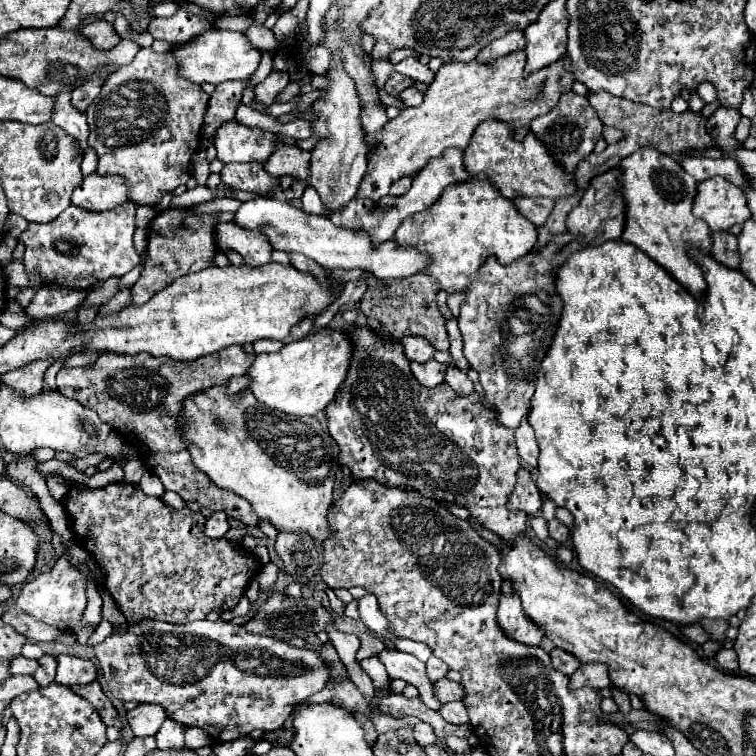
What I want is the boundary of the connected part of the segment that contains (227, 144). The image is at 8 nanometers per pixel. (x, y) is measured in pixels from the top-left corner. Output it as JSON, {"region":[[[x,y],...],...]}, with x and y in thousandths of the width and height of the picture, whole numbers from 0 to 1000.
{"region":[[[310,159],[296,161],[283,180],[288,212],[304,214],[352,214],[362,201],[362,177],[325,169]]]}

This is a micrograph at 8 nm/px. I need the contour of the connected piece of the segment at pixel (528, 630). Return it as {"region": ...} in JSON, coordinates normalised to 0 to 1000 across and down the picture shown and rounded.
{"region":[[[683,783],[664,788],[661,791],[661,802],[659,802],[659,825],[661,831],[680,847],[698,852],[698,854],[709,854],[714,852],[720,833],[714,833],[714,828],[709,828],[690,807],[688,802],[688,791],[683,791]]]}

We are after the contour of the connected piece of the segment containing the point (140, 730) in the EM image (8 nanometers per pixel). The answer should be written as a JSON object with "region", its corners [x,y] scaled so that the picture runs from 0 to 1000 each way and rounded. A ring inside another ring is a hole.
{"region":[[[185,931],[169,942],[169,958],[180,974],[204,974],[220,950],[209,931]]]}

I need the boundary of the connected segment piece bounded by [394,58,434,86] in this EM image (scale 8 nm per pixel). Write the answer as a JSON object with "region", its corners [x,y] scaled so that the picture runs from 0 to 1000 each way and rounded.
{"region":[[[553,77],[532,79],[521,87],[521,93],[540,101],[540,103],[545,103],[545,106],[550,106],[550,108],[561,108],[563,114],[571,111],[571,106],[574,106],[574,95],[563,85],[558,85]]]}

